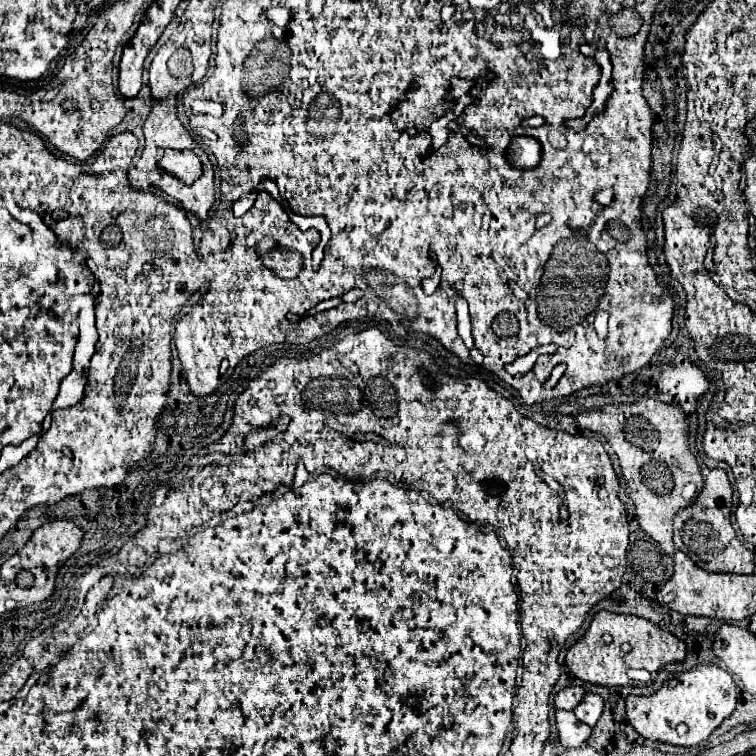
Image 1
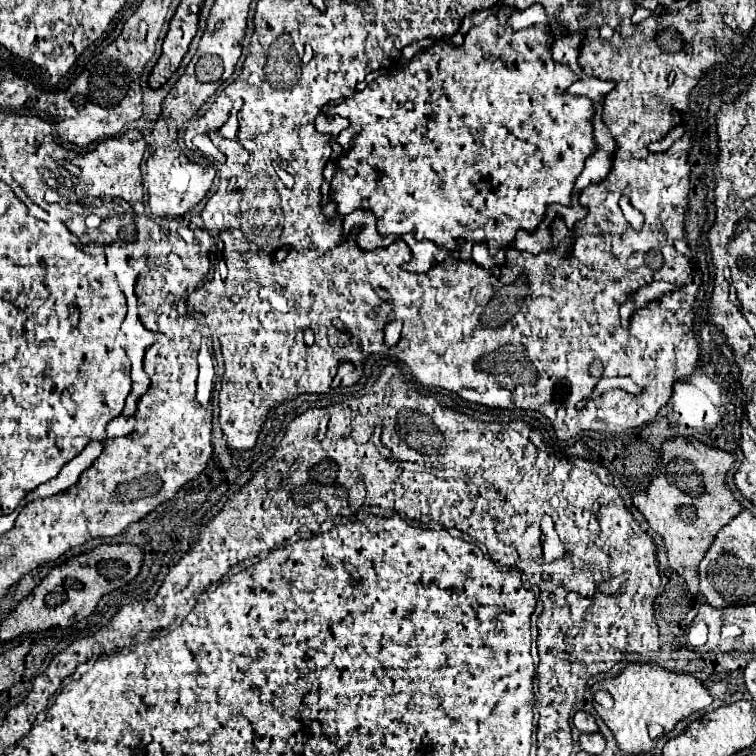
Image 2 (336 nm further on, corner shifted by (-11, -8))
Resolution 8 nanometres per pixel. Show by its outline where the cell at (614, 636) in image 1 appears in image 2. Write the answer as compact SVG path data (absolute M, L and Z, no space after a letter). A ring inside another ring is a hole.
M654 663L650 665L628 665L618 677L606 679L590 688L593 694L593 705L596 713L604 719L608 729L614 733L618 749L624 755L646 755L656 749L654 741L650 741L676 727L678 721L688 715L708 707L712 703L706 687L692 675L672 673Z

